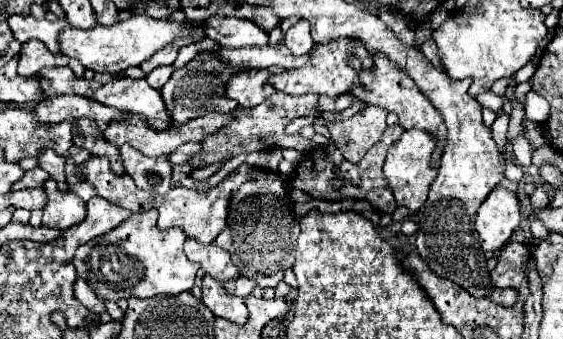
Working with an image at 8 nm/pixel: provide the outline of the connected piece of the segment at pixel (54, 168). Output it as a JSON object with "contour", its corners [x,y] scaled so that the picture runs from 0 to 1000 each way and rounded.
{"contour":[[[75,440],[64,469],[67,469],[67,493],[75,493],[103,540],[103,558],[110,569],[117,569],[121,540],[117,540],[117,522],[114,522],[114,463],[99,457],[92,440]]]}

